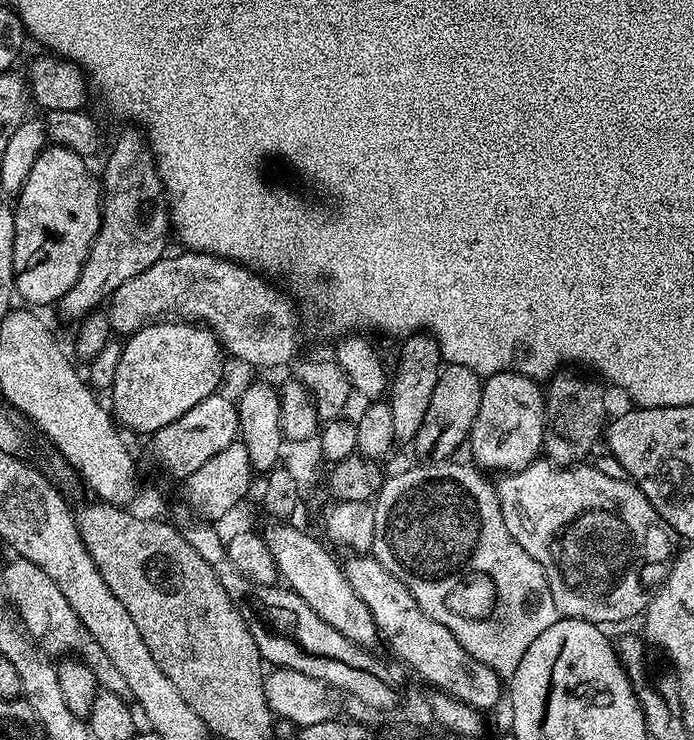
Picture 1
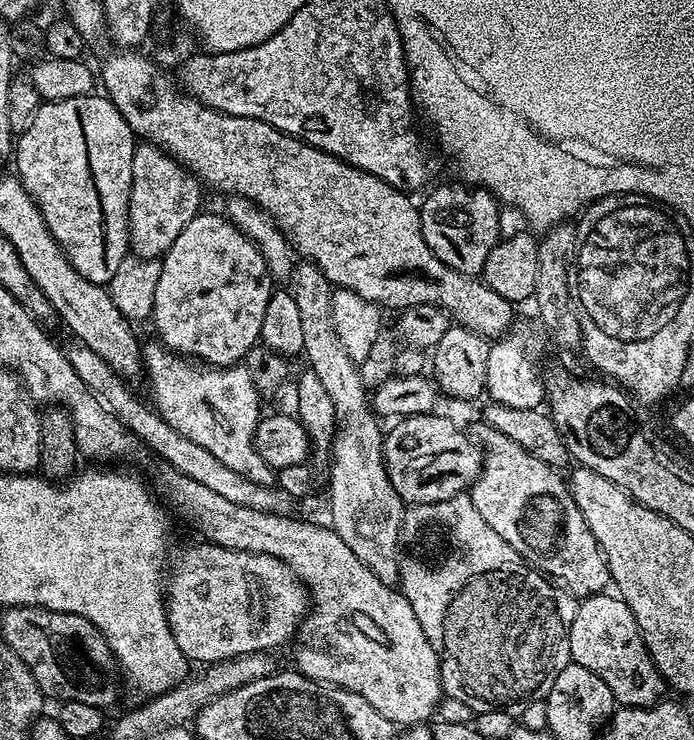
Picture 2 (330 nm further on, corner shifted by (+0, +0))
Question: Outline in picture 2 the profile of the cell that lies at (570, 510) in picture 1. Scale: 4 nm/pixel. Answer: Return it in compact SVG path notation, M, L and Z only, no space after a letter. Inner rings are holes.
M493 430L485 433L482 467L470 486L470 495L478 514L486 518L486 526L506 538L523 560L559 582L573 597L603 593L610 584L608 564L582 510L578 510L578 502L574 502L569 481L506 434Z

